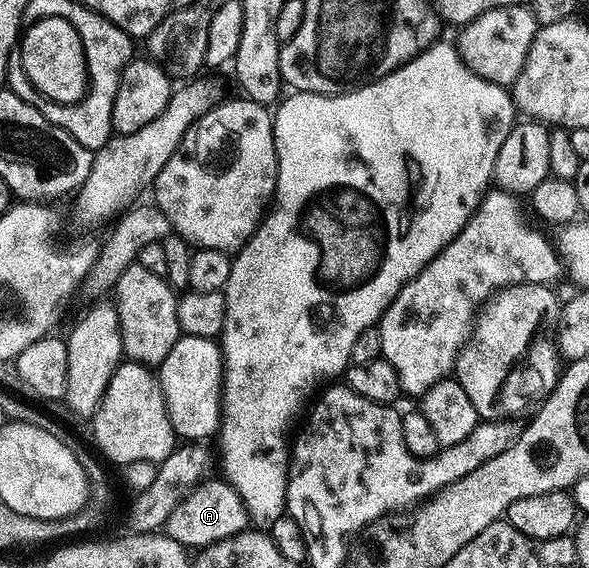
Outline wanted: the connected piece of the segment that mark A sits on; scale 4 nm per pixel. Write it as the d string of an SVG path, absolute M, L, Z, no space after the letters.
M205 480L174 509L166 524L166 536L192 551L205 549L207 545L230 540L245 532L250 525L249 509L239 491L227 480Z

